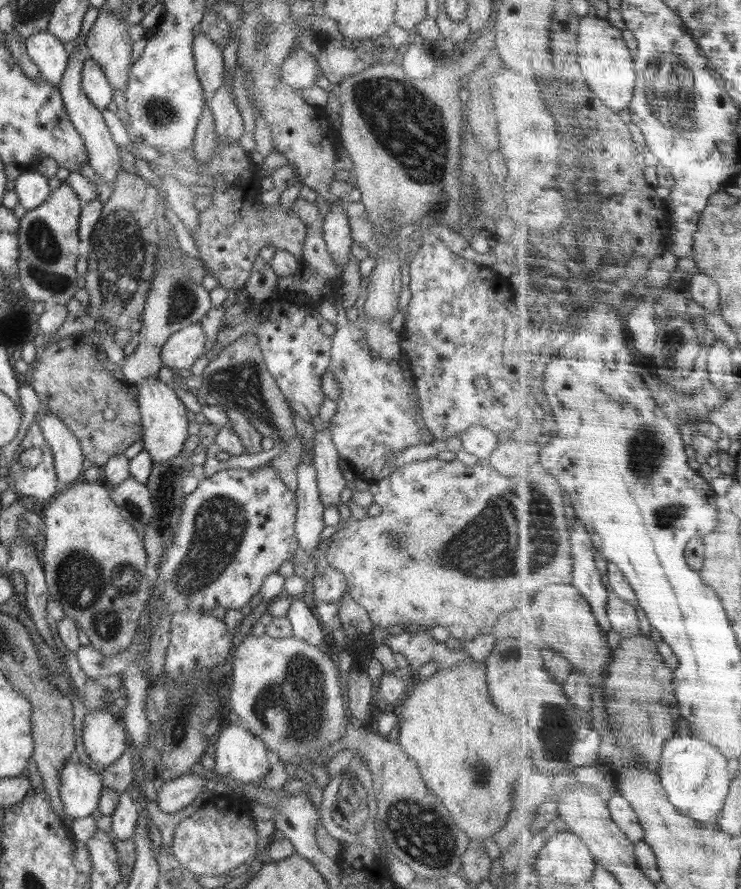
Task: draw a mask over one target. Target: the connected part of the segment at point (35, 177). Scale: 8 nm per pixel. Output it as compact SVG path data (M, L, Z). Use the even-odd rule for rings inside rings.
M35 168L23 169L15 180L15 191L19 203L26 210L38 208L51 193L48 177L45 177Z

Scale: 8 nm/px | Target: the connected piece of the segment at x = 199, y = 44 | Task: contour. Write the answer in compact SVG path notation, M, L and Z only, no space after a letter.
M200 33L192 42L196 74L206 95L212 96L223 86L224 59L222 49Z

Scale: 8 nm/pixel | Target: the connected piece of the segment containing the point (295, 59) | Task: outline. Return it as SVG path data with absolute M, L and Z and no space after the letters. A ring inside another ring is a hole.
M296 48L296 52L292 52L282 62L278 75L287 86L302 90L316 85L320 76L320 66L312 54L302 48Z

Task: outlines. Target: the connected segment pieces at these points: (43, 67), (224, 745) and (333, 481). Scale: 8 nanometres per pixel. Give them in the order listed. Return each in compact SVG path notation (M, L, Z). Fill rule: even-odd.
M41 31L25 38L23 44L28 56L39 68L40 74L51 86L59 91L64 70L68 66L68 49L63 42L56 39L50 32Z
M224 724L213 738L210 751L215 760L215 771L221 776L228 776L238 784L257 783L270 772L273 757L268 747L243 725Z
M324 424L324 430L315 432L312 448L320 501L324 507L337 507L347 496L347 481L339 468L341 457L335 448L329 424Z

